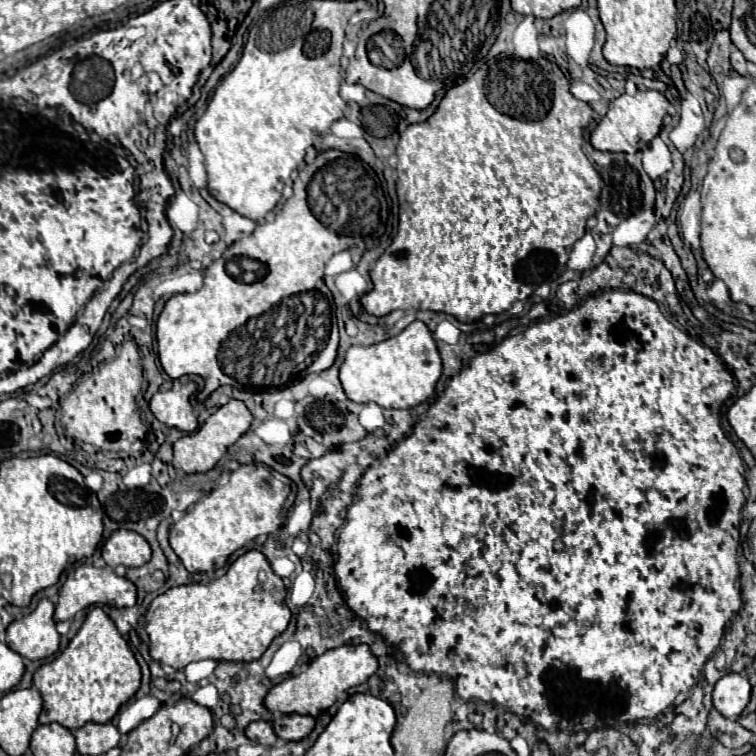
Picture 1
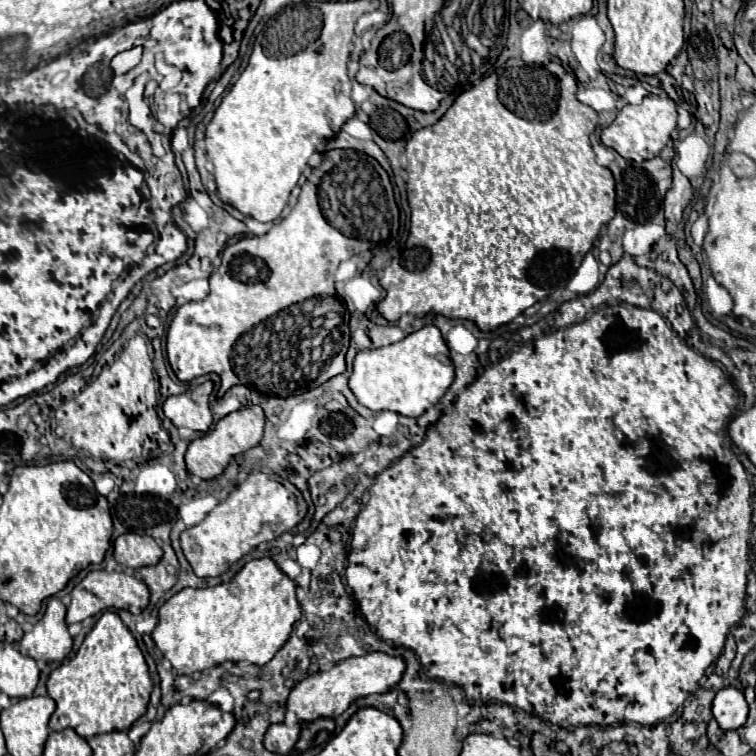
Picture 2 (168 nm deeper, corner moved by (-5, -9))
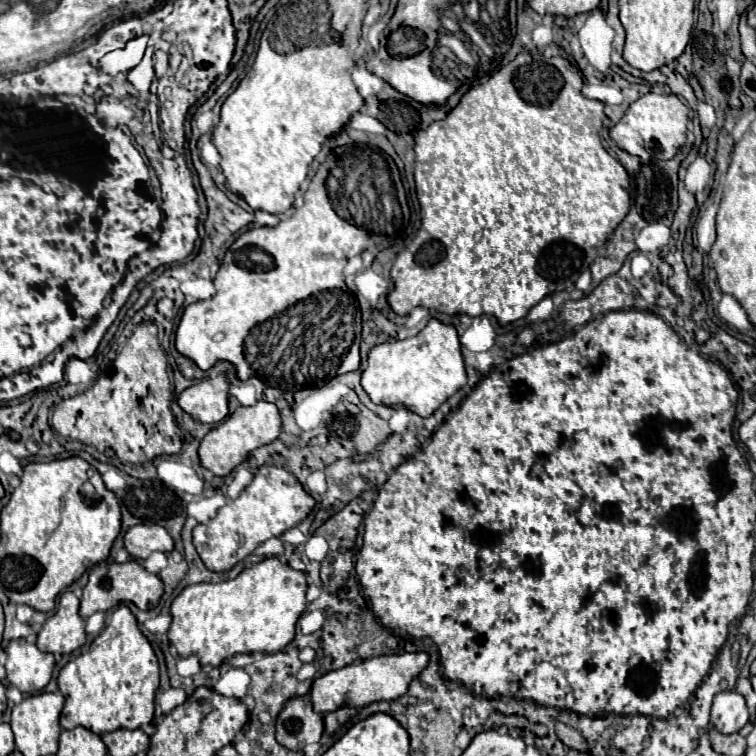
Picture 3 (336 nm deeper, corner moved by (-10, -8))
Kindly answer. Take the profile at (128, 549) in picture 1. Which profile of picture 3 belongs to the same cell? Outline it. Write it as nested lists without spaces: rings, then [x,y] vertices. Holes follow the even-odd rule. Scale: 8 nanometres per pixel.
[[[160,525],[130,527],[124,535],[124,545],[126,545],[128,553],[140,561],[150,557],[150,553],[154,553],[154,551],[170,553],[174,549],[174,541],[172,541],[170,533]]]

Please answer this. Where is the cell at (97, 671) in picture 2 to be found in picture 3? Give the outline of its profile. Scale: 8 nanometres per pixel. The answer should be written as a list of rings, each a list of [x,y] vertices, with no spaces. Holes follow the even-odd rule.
[[[120,605],[108,617],[104,631],[92,641],[90,651],[60,669],[58,689],[66,697],[60,717],[64,729],[82,725],[104,735],[116,729],[138,729],[152,721],[154,695],[158,689],[158,659],[126,605]]]

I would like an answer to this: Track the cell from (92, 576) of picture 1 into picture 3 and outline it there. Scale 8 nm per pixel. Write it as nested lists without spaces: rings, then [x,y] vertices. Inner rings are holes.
[[[130,559],[126,563],[98,563],[90,571],[88,585],[84,587],[80,615],[86,619],[94,615],[96,611],[108,611],[116,607],[118,603],[134,603],[142,611],[150,611],[160,603],[160,577],[146,571],[144,565],[136,559]]]

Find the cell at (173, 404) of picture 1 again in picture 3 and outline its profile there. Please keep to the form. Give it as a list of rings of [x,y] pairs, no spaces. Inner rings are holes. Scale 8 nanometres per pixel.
[[[226,375],[204,379],[178,397],[178,405],[200,423],[220,423],[228,415],[228,381]]]

